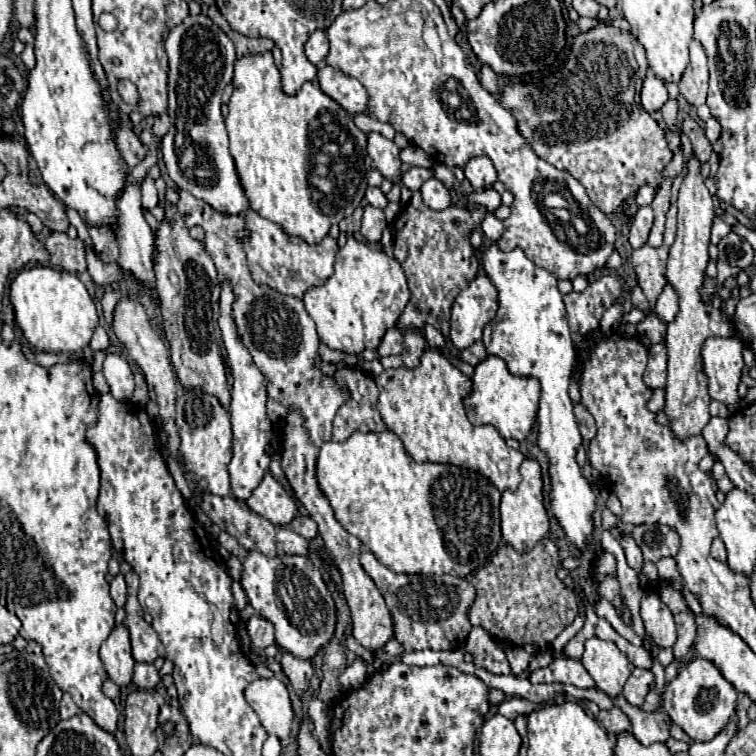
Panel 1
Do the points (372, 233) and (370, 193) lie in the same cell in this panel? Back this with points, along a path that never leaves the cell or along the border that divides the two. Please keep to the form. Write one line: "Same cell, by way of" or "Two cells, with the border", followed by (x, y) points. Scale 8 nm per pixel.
Two cells, with the border (364, 202), (371, 204), (371, 206), (376, 206), (377, 208), (383, 209)

